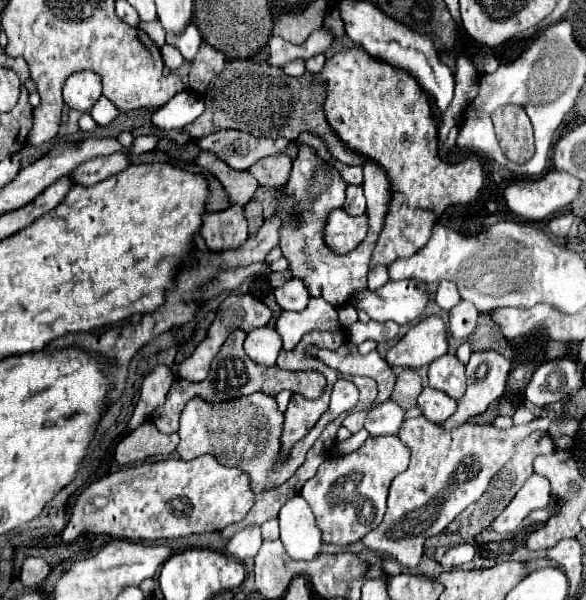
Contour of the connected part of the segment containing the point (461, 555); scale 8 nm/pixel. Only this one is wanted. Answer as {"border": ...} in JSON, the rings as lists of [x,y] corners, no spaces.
{"border":[[[464,543],[464,545],[450,547],[450,549],[444,553],[442,561],[446,561],[446,557],[450,557],[450,569],[452,569],[452,567],[458,567],[458,565],[462,565],[462,563],[470,563],[472,557],[474,557],[474,553],[476,553],[474,547],[472,547],[470,543]]]}

